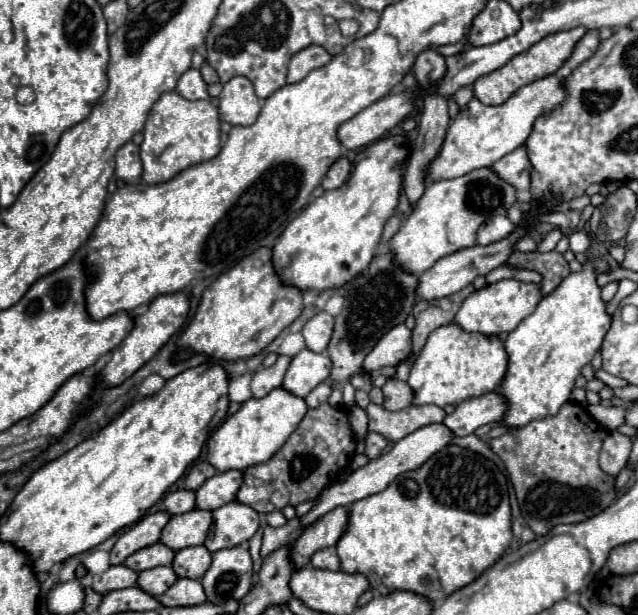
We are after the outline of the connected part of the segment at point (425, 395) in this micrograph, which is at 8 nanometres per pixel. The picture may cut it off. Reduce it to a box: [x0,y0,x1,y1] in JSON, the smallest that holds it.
[408,322,508,408]

